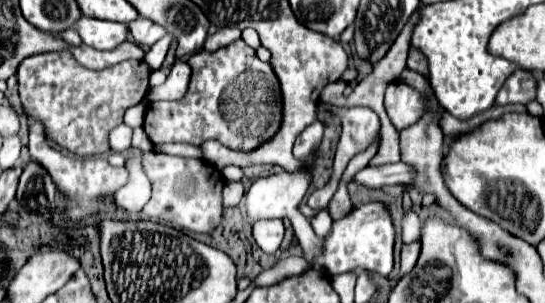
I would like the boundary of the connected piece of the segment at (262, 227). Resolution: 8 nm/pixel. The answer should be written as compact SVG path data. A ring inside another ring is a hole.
M267 219L267 221L255 223L253 237L265 253L271 253L271 255L277 253L279 245L283 241L283 221L281 219Z

